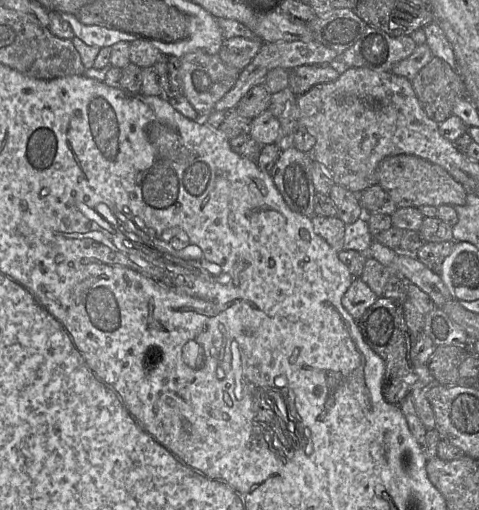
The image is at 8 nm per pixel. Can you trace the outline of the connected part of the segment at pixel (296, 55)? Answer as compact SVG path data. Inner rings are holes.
M316 40L265 42L252 61L240 72L235 85L214 106L213 111L235 108L240 99L254 86L263 84L267 73L277 67L290 70L301 65L333 64L339 52Z

